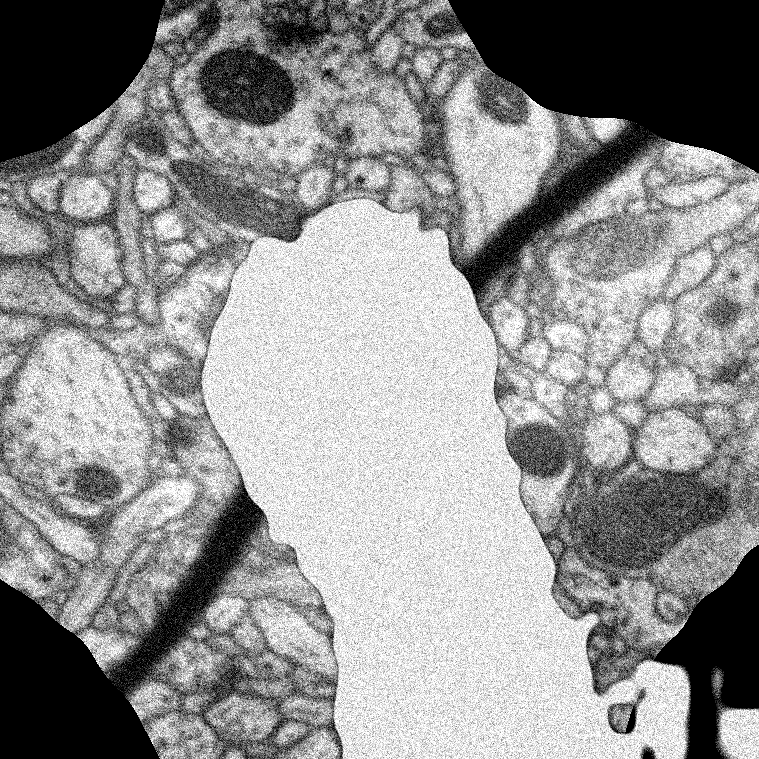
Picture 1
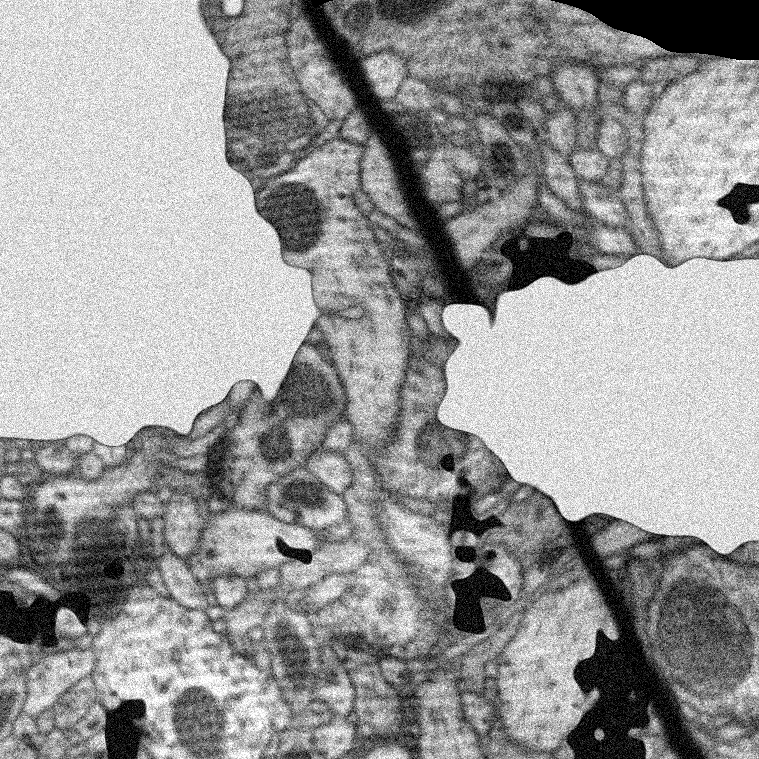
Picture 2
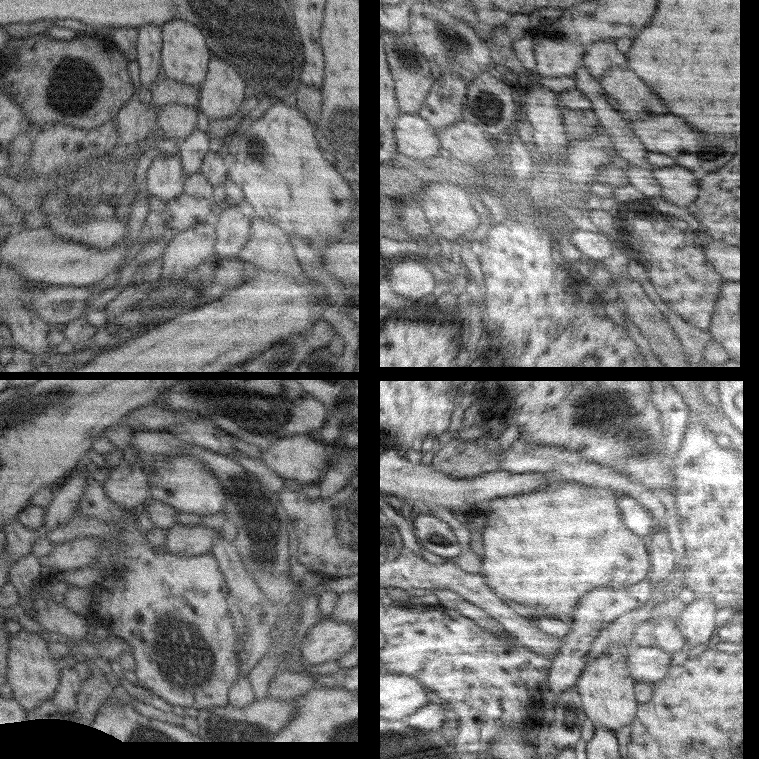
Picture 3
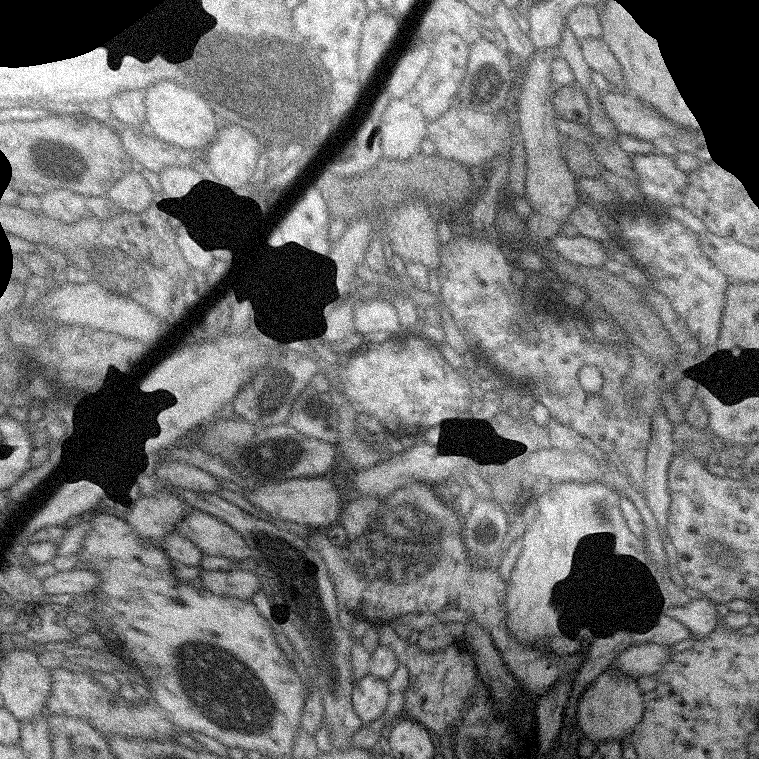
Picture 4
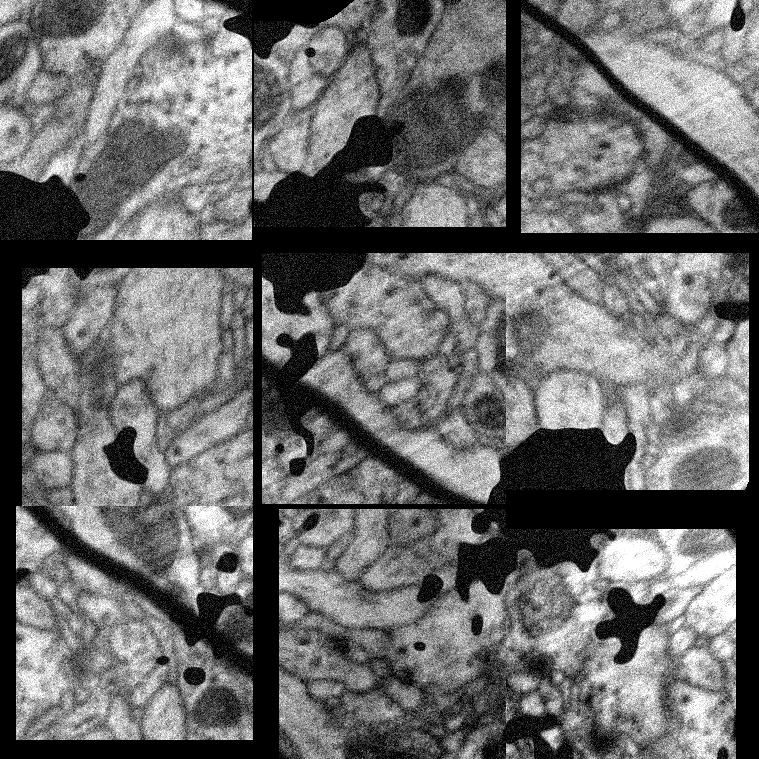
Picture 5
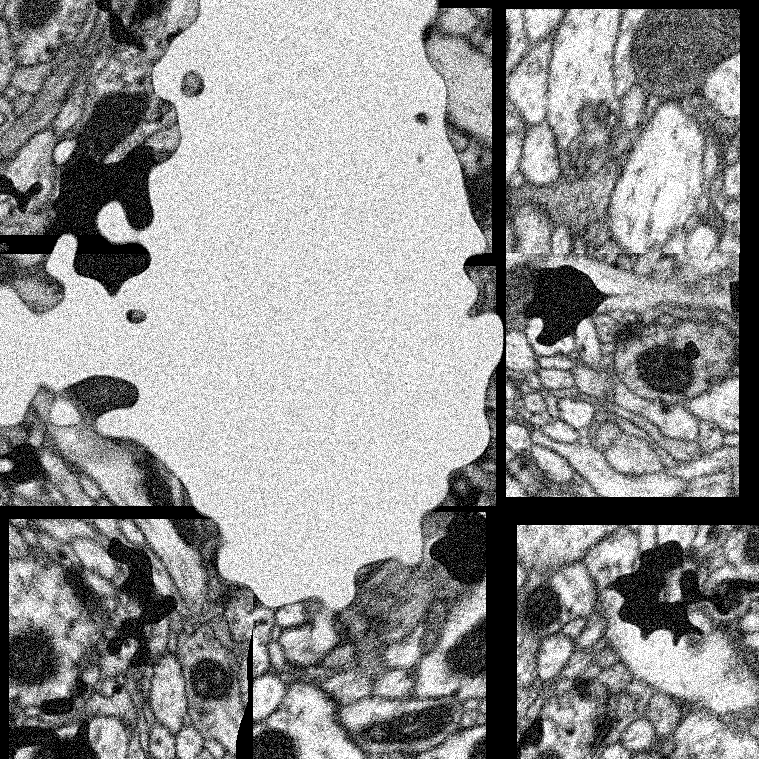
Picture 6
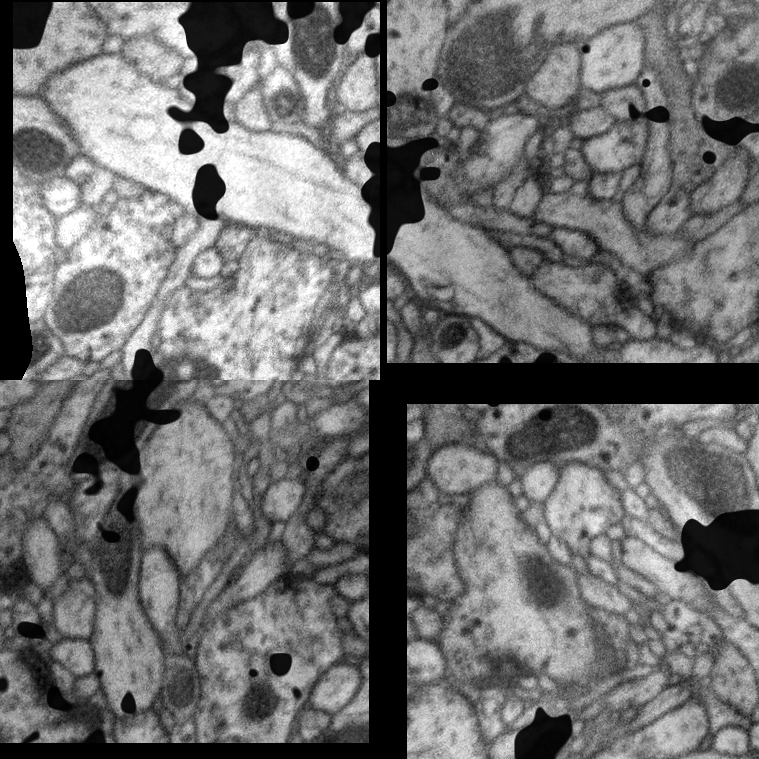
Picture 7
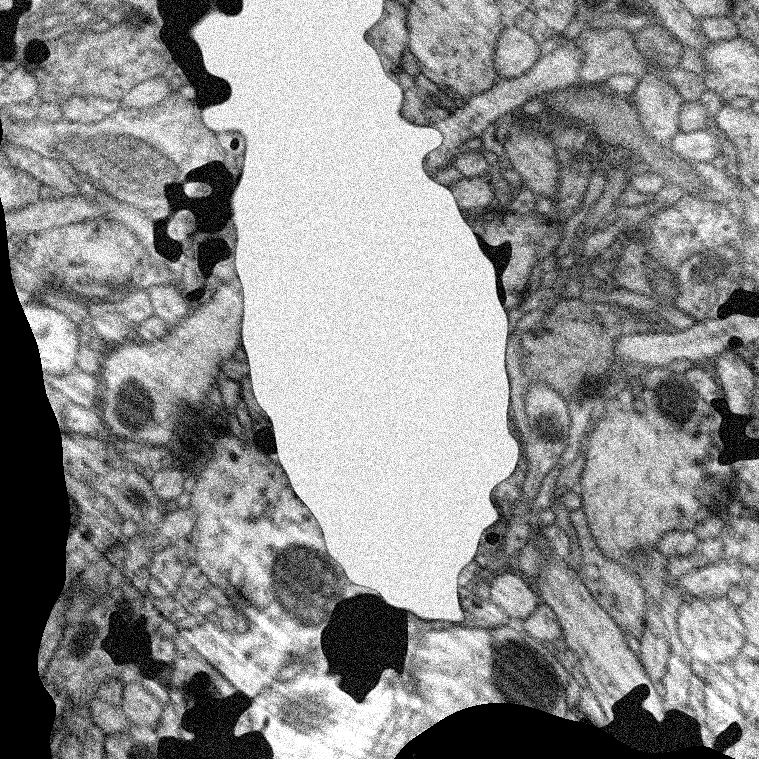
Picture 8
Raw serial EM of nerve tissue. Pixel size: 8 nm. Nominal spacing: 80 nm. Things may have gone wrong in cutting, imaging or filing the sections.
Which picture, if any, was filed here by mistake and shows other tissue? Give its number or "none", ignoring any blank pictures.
none

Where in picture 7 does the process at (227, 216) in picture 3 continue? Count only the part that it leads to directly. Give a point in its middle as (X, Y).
(524, 203)

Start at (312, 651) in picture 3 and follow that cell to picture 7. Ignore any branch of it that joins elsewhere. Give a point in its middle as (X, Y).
(418, 660)

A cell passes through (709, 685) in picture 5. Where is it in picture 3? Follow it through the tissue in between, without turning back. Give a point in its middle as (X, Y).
(184, 541)

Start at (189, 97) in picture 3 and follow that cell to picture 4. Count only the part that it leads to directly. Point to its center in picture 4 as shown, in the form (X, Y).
(151, 153)

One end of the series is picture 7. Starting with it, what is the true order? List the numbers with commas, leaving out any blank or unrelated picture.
7, 5, 6, 3, 4, 1, 8, 2

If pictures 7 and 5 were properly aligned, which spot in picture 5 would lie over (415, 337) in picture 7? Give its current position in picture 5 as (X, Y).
(656, 149)

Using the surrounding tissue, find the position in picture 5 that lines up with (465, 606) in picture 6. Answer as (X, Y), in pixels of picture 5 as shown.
(643, 737)

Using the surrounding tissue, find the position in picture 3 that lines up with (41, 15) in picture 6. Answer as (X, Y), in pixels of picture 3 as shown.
(688, 283)

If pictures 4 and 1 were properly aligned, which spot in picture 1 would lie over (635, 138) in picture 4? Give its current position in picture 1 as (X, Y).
(283, 744)

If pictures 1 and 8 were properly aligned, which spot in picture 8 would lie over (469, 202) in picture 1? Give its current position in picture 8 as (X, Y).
(219, 366)

